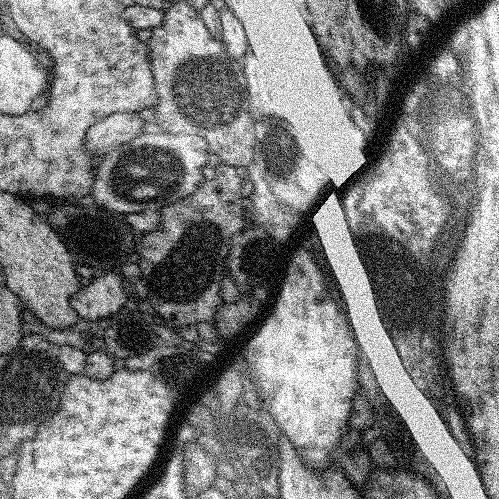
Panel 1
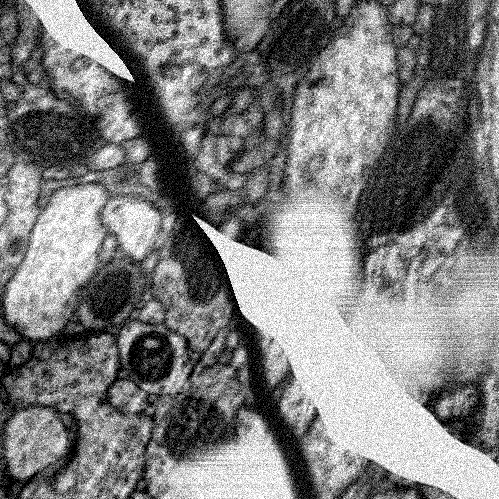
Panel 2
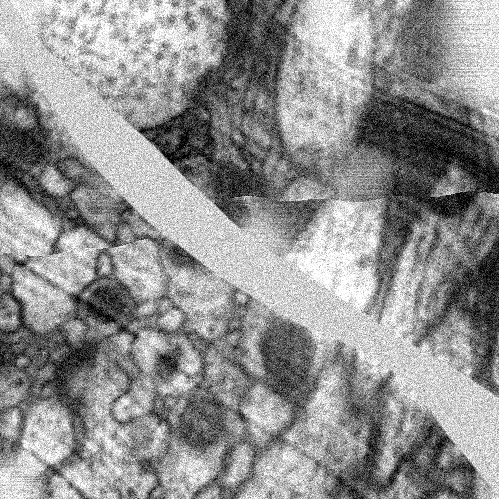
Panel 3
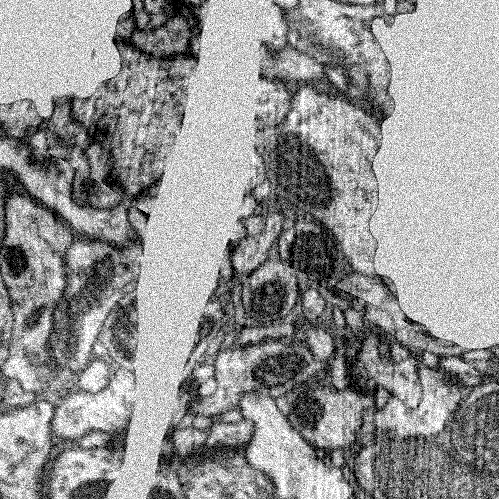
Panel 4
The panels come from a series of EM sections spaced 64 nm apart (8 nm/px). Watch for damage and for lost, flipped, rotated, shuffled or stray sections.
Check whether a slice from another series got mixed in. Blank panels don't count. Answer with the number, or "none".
4

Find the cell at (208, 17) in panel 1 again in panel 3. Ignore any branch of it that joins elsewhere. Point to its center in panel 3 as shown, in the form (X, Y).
(209, 497)

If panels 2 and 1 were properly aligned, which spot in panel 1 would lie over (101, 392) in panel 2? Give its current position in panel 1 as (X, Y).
(71, 139)

